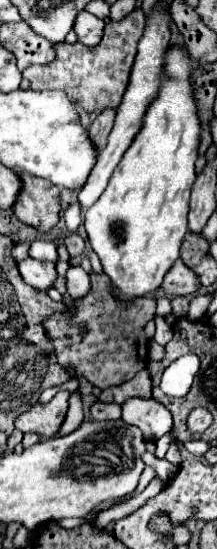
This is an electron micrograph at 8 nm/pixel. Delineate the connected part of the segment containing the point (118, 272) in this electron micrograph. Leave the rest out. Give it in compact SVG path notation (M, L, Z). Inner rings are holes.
M182 46L170 48L166 56L166 78L162 80L162 88L158 98L150 104L144 126L134 138L132 146L126 150L124 158L116 166L116 172L112 174L108 188L98 198L96 204L92 204L86 210L84 226L88 232L88 242L92 250L98 254L102 262L104 274L110 278L112 292L116 294L116 300L136 300L140 296L146 296L162 286L162 280L166 272L172 268L172 264L180 258L180 244L188 232L188 196L190 188L194 184L194 162L198 156L198 136L200 136L200 122L196 116L196 104L192 98L192 86L190 86L190 70L198 64L188 56L188 50Z

